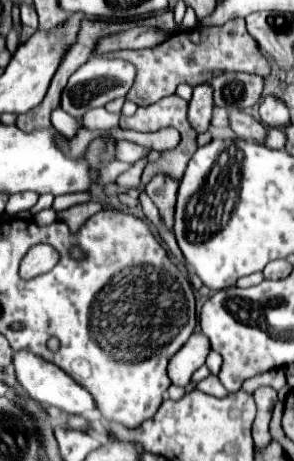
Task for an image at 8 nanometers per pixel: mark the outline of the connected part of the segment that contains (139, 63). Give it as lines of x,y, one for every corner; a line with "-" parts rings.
231,19
219,27
203,27
187,33
175,33
151,49
139,49
139,51
121,49
121,51
111,51
103,57
117,57
135,65
137,75
133,87
127,93
127,99
139,107
151,105
161,97
173,95
177,85
181,83
187,83
191,87
207,83
213,77
213,73
245,71
261,77
269,75
269,61
259,51
257,41
245,29
245,19

